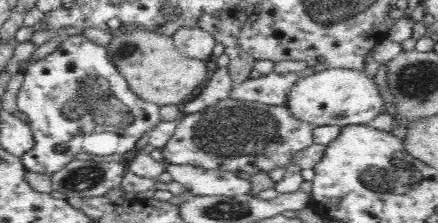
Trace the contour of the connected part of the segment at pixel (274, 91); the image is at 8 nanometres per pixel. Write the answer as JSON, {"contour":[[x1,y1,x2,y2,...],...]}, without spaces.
{"contour":[[271,71,257,78,248,78,242,84,233,85,229,98,248,102,262,102,270,106,285,104,289,88,296,82,295,72]]}

